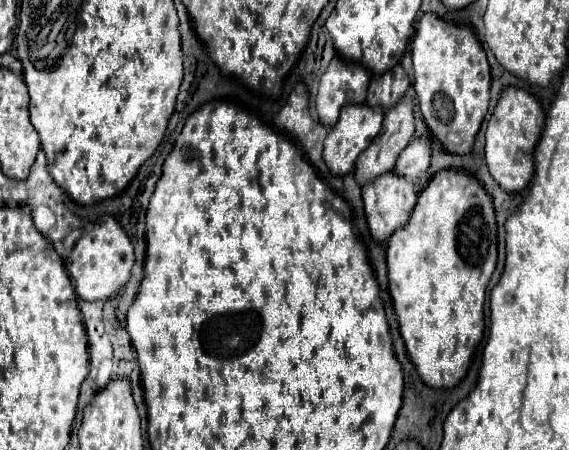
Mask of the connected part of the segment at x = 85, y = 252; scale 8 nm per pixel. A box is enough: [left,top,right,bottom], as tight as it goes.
[69,215,135,301]

